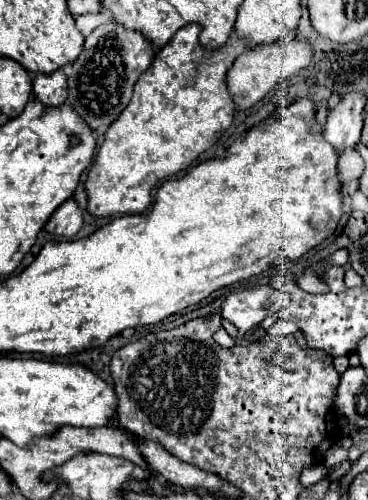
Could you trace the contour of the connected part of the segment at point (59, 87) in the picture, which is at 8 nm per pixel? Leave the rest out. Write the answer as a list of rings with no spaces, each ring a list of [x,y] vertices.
[[[64,70],[54,74],[36,74],[32,80],[32,94],[44,106],[62,106],[66,100],[66,76]]]

